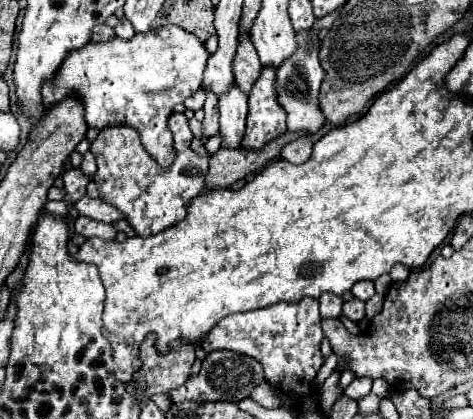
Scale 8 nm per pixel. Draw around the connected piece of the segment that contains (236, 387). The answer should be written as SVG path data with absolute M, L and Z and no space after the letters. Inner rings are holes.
M213 351L213 353L207 353L207 357L203 359L203 367L199 375L187 379L187 383L181 389L171 391L169 397L173 403L183 403L187 399L191 401L241 401L249 397L251 391L263 381L265 381L263 365L257 359L235 353L235 351Z

